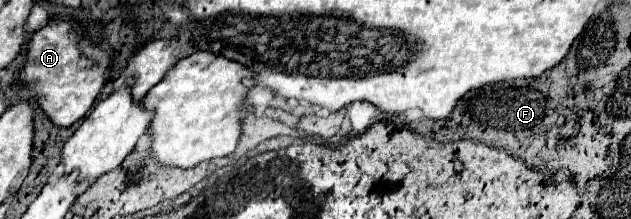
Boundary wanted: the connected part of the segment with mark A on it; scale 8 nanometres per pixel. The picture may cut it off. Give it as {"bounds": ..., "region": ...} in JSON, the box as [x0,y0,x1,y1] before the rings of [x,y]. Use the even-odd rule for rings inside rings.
{"bounds":[17,20,111,126],"region":[[[55,20],[27,40],[27,56],[17,82],[31,90],[31,98],[55,126],[71,126],[93,106],[97,94],[107,82],[111,52],[101,52],[95,44],[81,44],[67,20]]]}

